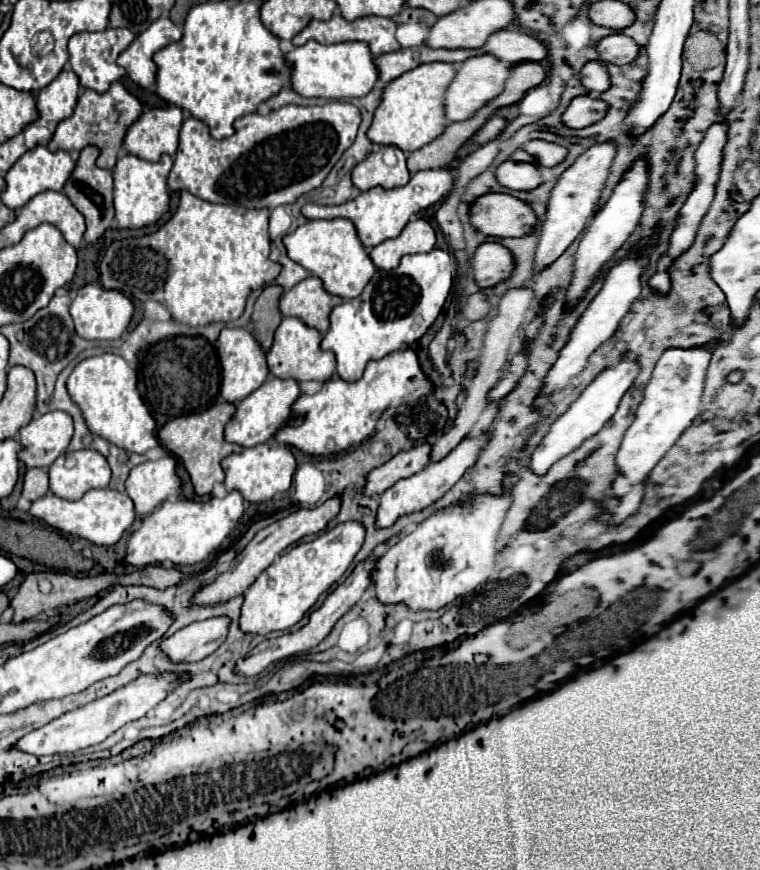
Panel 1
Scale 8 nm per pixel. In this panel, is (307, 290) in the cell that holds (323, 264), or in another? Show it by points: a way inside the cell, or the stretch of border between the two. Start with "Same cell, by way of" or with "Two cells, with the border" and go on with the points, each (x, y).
Two cells, with the border (312, 275), (321, 279), (321, 282), (323, 282), (323, 288), (325, 288), (325, 290), (327, 290), (329, 294), (340, 296), (344, 301)

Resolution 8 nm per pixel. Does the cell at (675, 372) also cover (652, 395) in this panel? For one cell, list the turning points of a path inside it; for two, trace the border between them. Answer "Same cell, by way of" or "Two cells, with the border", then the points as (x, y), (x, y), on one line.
Same cell, by way of (664, 382)

